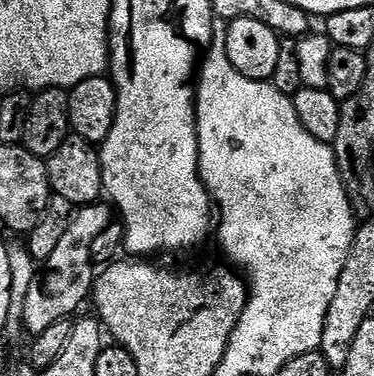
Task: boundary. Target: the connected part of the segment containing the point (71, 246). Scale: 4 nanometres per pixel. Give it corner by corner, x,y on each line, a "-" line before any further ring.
105,201
90,203
70,218
67,233
63,233
55,253
44,259
43,266
36,272
36,278
27,290
22,321
24,330
30,331
30,336
36,337
43,333
43,329
47,329
47,325
55,325
55,321
70,318
74,314
72,311
79,310
81,302
90,298
95,278
93,246
108,229
112,219
115,219
114,208

